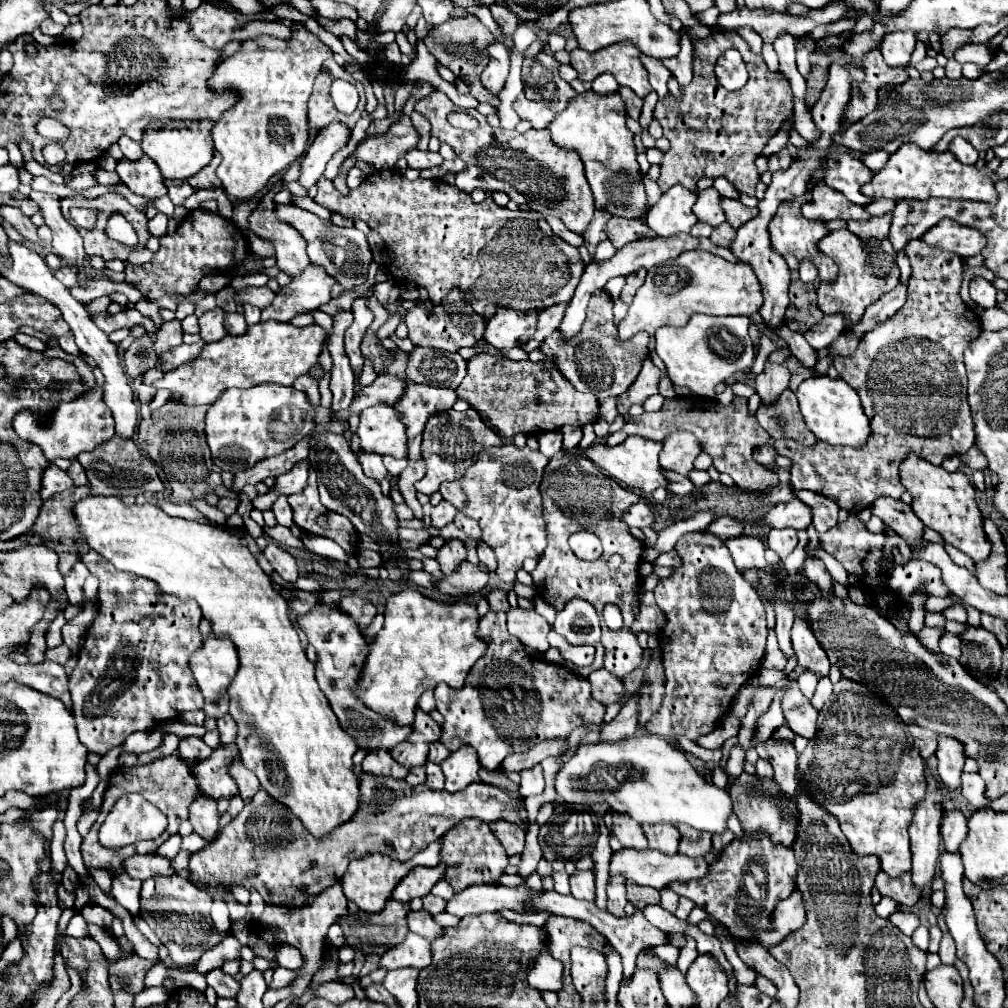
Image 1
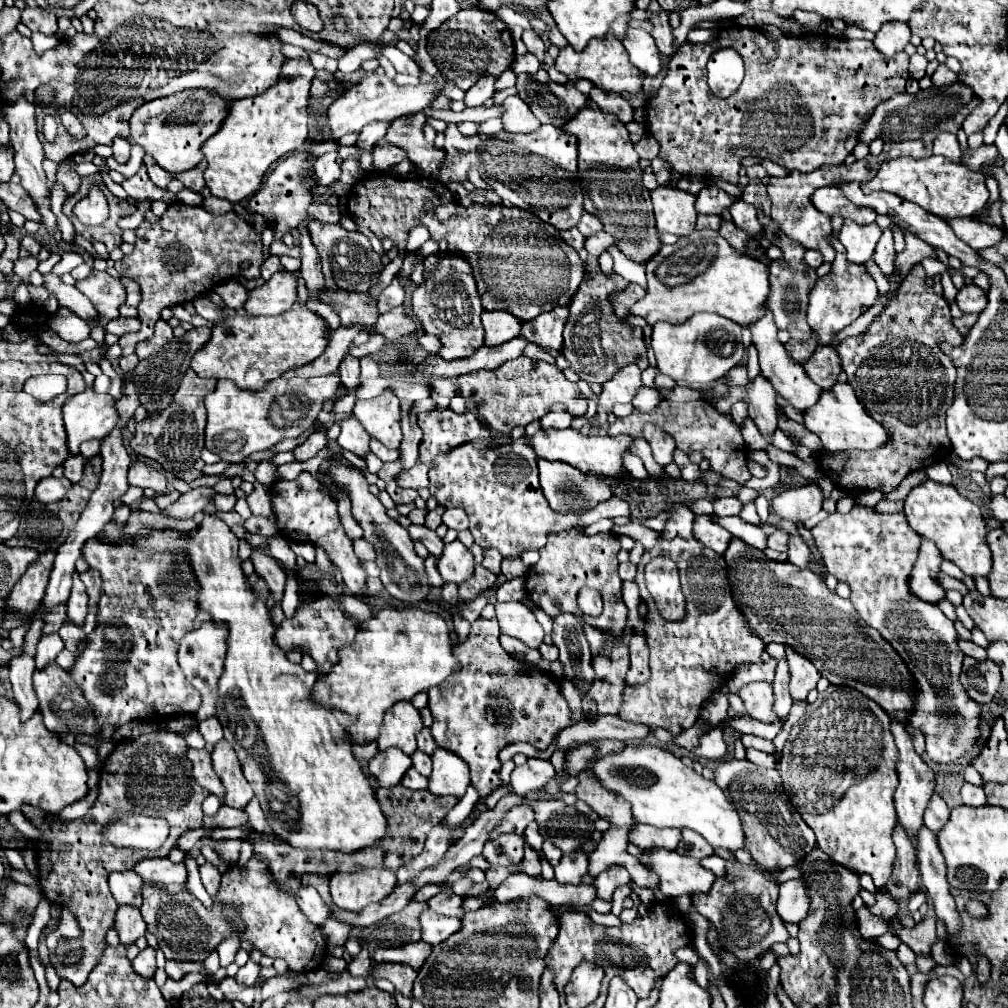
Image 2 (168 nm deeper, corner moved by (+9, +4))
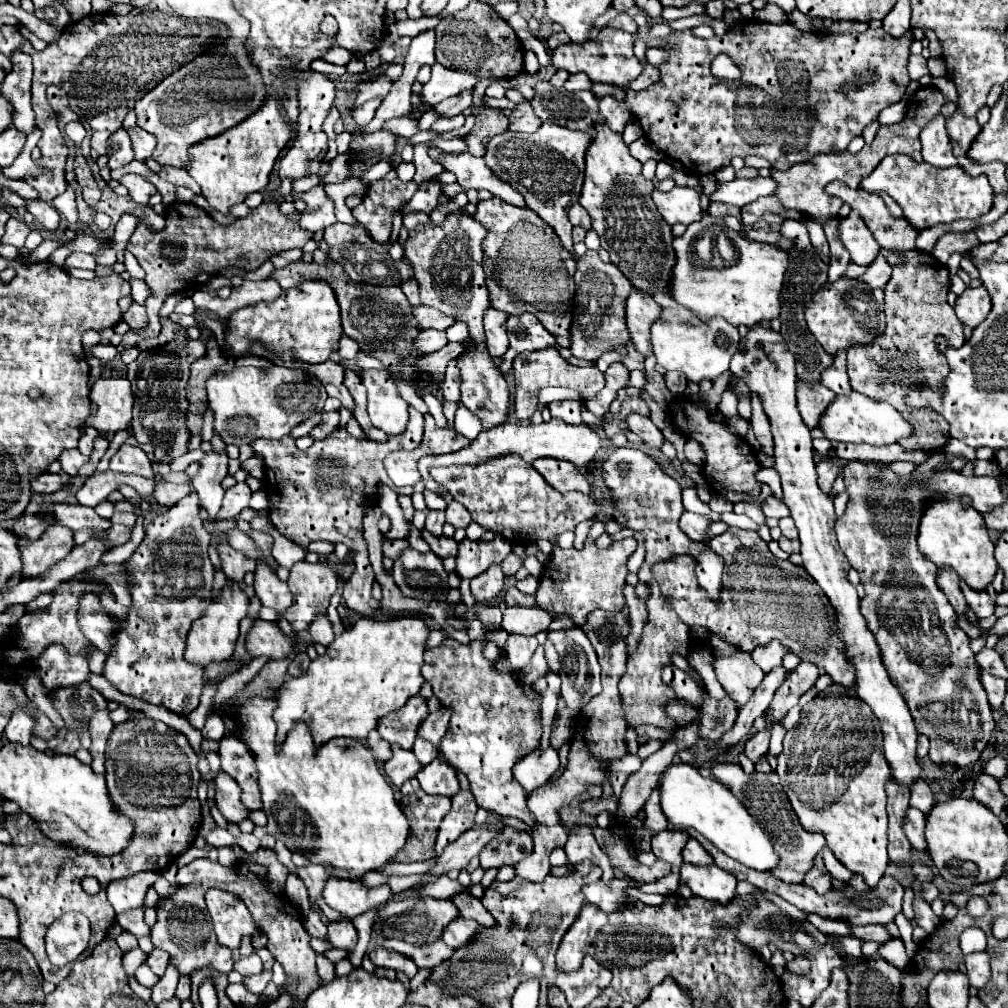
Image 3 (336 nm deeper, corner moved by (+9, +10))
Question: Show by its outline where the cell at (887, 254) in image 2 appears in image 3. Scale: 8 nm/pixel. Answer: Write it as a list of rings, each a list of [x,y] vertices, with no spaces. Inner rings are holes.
[[[879,253],[875,257],[875,261],[867,267],[867,273],[859,277],[861,281],[865,281],[871,287],[885,287],[887,281],[891,279],[891,265],[885,261],[885,257]]]

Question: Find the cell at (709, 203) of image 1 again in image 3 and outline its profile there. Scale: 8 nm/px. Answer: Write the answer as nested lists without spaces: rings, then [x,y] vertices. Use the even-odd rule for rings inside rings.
[[[757,177],[757,179],[735,179],[729,183],[717,183],[715,193],[709,197],[711,203],[727,203],[727,205],[737,205],[745,207],[757,197],[771,195],[775,193],[775,181]]]

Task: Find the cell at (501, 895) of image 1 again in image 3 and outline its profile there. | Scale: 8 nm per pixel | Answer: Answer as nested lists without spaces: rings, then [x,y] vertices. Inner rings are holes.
[[[615,879],[613,883],[603,883],[603,881],[597,881],[597,883],[589,883],[583,887],[583,895],[589,903],[597,905],[599,909],[603,909],[605,913],[613,911],[615,905],[623,903],[625,897],[623,897],[623,889],[627,887],[625,881],[619,881]]]

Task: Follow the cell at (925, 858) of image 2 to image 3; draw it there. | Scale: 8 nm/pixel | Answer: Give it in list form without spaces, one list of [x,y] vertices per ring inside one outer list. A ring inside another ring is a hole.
[[[909,807],[907,809],[907,817],[905,817],[905,835],[907,835],[907,839],[911,841],[911,845],[913,845],[913,849],[915,851],[919,851],[919,853],[923,853],[925,857],[929,857],[929,853],[927,853],[927,841],[925,841],[925,837],[923,837],[923,833],[925,833],[925,823],[927,823],[927,817],[919,811],[919,809],[915,809],[915,807]]]

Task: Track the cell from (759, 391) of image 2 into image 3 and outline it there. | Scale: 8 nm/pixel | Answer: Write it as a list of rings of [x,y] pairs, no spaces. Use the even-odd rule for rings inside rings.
[[[753,397],[751,399],[751,407],[753,407],[753,413],[751,413],[751,429],[761,445],[761,451],[767,453],[767,455],[773,455],[771,453],[771,427],[767,425],[767,415],[763,413],[763,405],[759,405],[759,397]]]

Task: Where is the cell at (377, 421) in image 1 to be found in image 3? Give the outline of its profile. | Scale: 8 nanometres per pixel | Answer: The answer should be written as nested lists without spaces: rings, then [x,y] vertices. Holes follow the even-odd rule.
[[[365,369],[361,371],[361,379],[367,387],[367,413],[371,423],[387,435],[401,435],[407,425],[409,405],[397,393],[391,375],[383,369]]]

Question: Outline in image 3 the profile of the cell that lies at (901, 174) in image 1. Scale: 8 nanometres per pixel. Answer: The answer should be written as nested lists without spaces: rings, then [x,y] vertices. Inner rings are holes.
[[[899,153],[883,157],[877,169],[861,181],[861,189],[871,193],[883,191],[891,195],[901,205],[905,219],[917,229],[985,215],[991,209],[995,197],[985,175],[971,177],[959,165],[949,169],[939,169],[927,165],[925,161],[915,161],[913,157],[899,155]]]

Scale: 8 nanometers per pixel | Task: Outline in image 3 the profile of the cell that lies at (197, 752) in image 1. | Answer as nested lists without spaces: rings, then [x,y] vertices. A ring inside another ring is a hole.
[[[219,771],[213,783],[215,783],[215,803],[221,815],[229,823],[239,823],[241,819],[245,819],[249,811],[239,799],[241,791],[239,791],[239,785],[233,781],[233,777],[229,777],[225,771]]]

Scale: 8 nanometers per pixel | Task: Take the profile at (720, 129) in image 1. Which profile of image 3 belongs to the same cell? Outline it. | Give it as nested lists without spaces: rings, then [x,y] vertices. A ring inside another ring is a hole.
[[[743,19],[739,23],[735,23],[723,37],[711,37],[711,39],[697,39],[691,35],[691,31],[677,31],[677,41],[673,47],[669,47],[669,61],[663,63],[659,67],[661,79],[659,83],[649,85],[643,91],[629,91],[625,97],[625,103],[629,105],[631,113],[635,115],[635,119],[639,121],[639,125],[645,131],[645,137],[657,145],[657,149],[661,149],[665,155],[669,155],[671,159],[679,159],[681,165],[685,167],[685,171],[693,173],[693,175],[709,175],[715,173],[717,169],[725,167],[731,163],[733,157],[747,157],[747,155],[757,155],[757,157],[765,157],[771,163],[771,169],[789,169],[791,165],[809,161],[815,155],[831,155],[831,153],[843,153],[849,145],[849,141],[857,135],[863,133],[863,129],[867,125],[871,125],[879,113],[901,101],[907,85],[909,85],[909,75],[907,75],[907,57],[909,57],[909,43],[911,43],[911,31],[905,37],[891,37],[887,35],[883,29],[867,29],[865,33],[817,33],[817,31],[799,31],[797,27],[793,27],[791,23],[783,23],[783,25],[773,25],[773,23],[761,23],[755,19]],[[719,53],[727,53],[731,55],[731,59],[735,61],[735,65],[743,71],[743,77],[739,81],[717,81],[713,79],[713,75],[709,73],[709,65],[715,59],[715,55]]]

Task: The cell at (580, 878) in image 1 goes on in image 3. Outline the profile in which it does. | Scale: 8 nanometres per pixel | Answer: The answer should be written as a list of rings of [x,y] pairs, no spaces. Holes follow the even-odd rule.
[[[581,827],[581,829],[573,829],[569,831],[569,839],[565,843],[565,853],[571,865],[577,865],[585,859],[593,861],[595,865],[599,865],[603,871],[602,880],[605,883],[611,882],[614,876],[614,869],[607,859],[607,855],[601,851],[601,847],[597,845],[593,833],[589,827]]]

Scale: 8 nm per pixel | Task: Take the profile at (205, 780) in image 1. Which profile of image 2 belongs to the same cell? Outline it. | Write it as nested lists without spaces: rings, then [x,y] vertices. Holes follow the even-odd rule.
[[[221,739],[213,749],[213,767],[227,789],[225,805],[245,809],[247,803],[253,799],[253,789],[241,771],[241,763],[237,759],[235,749],[225,739]]]

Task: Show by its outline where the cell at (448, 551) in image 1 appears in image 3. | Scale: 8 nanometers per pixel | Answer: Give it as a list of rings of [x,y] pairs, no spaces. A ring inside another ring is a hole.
[[[495,537],[489,543],[475,543],[471,539],[463,539],[459,541],[459,551],[455,557],[457,575],[463,579],[473,579],[489,565],[503,561],[507,553],[511,553],[511,543],[503,537]]]

